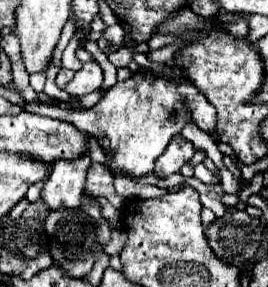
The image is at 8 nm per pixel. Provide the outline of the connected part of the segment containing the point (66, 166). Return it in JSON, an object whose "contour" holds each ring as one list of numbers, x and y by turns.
{"contour":[[82,155,80,159,74,161,56,161,52,165,52,173,42,189,42,201,50,211,80,207,88,167,90,167,88,155]]}

